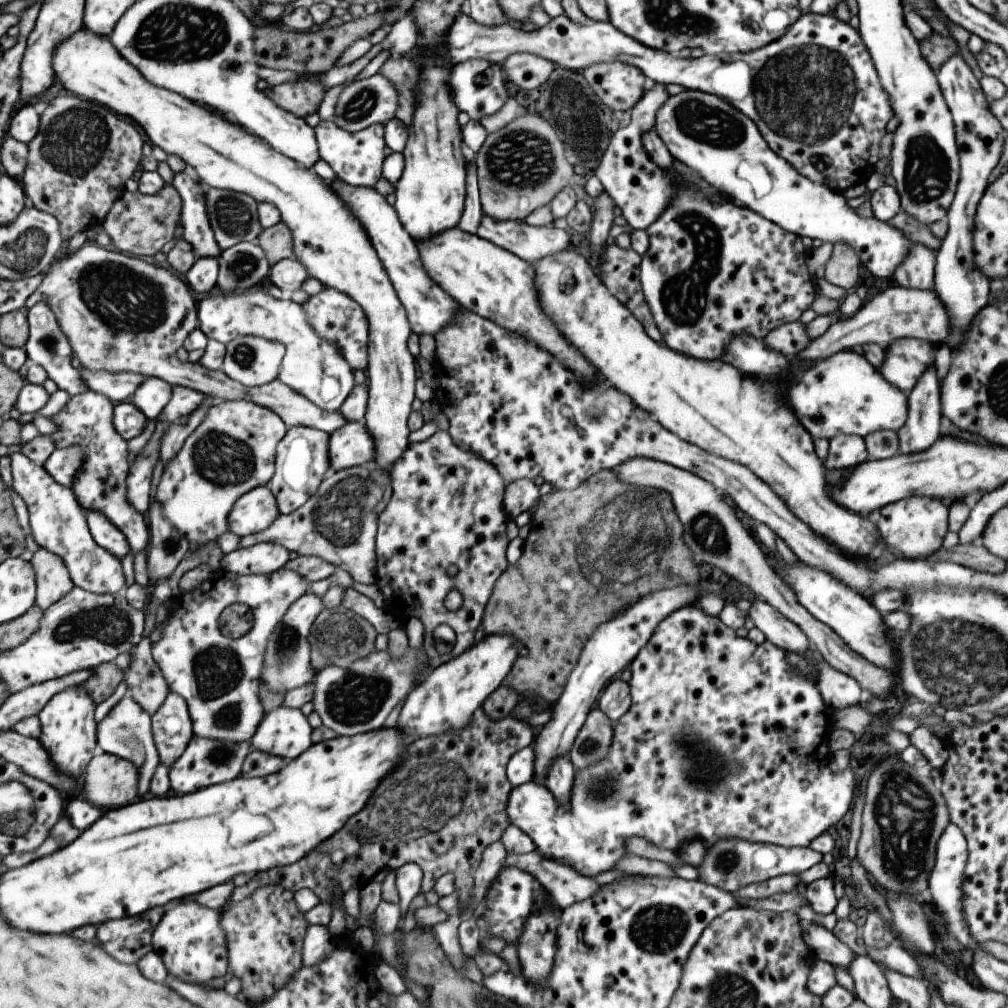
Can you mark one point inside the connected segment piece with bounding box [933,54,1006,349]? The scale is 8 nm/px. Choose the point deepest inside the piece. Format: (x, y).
(979, 138)

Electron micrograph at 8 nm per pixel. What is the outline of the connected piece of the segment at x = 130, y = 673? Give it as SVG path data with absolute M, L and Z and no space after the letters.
M142 636L126 655L125 664L128 667L122 671L122 680L129 698L151 716L165 700L169 689L151 656L149 636Z

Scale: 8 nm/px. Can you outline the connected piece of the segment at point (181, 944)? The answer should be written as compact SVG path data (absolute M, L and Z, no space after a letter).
M183 900L161 916L150 936L151 948L173 978L187 984L204 985L213 978L221 978L228 971L223 930L219 928L219 914L220 911L203 908L195 900Z

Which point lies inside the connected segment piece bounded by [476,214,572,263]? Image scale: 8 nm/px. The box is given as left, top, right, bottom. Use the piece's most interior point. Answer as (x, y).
(530, 243)

